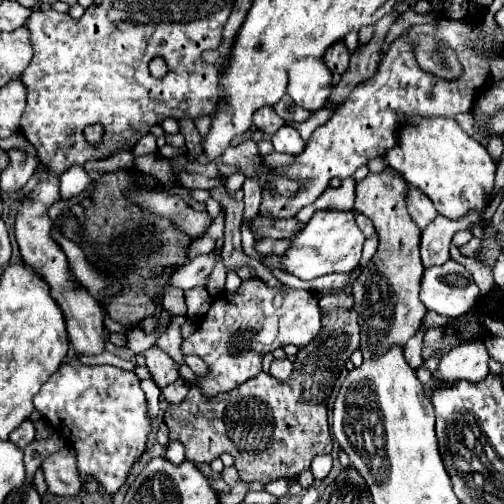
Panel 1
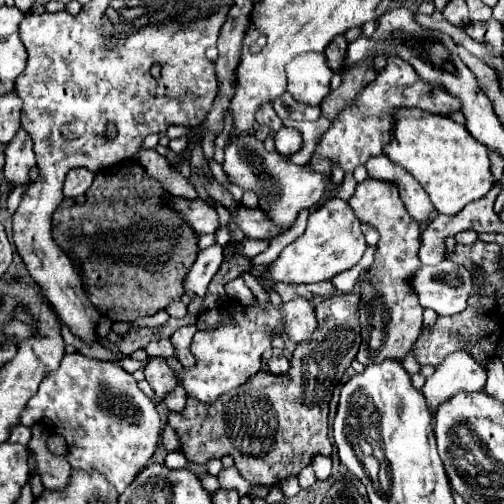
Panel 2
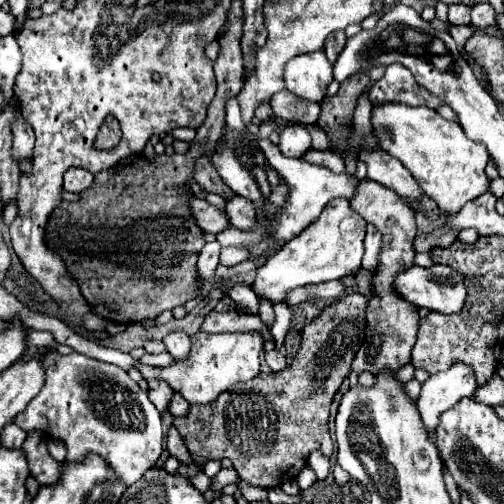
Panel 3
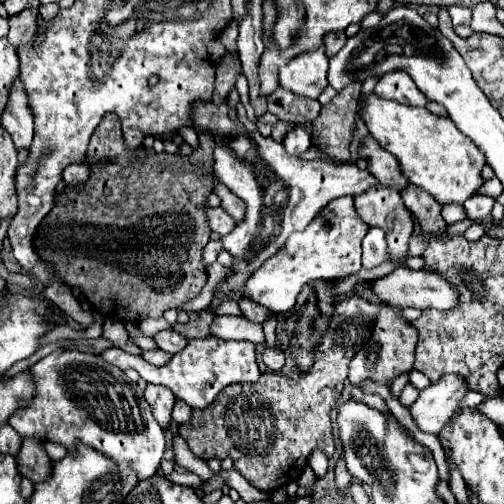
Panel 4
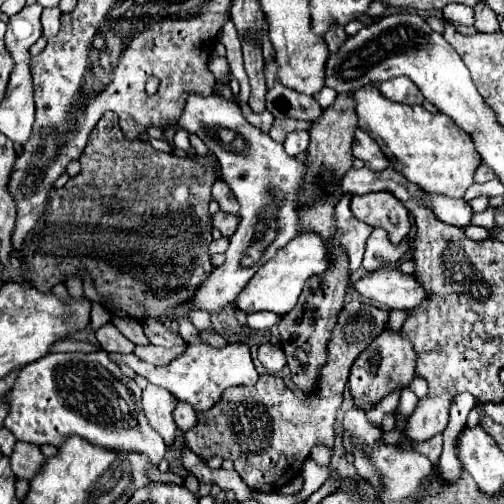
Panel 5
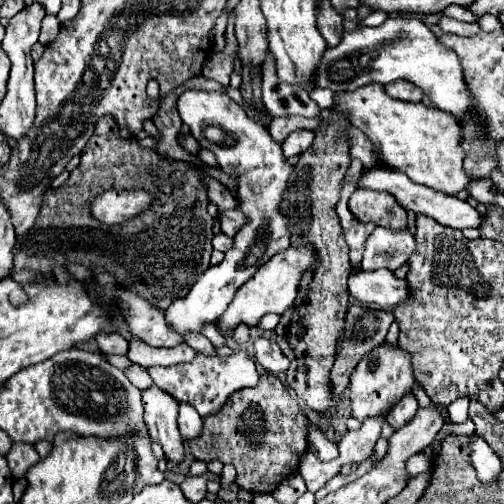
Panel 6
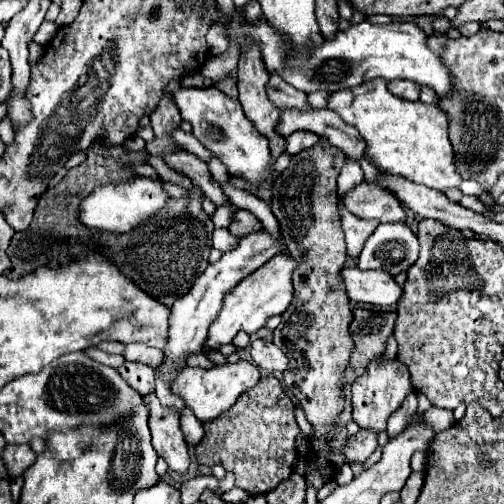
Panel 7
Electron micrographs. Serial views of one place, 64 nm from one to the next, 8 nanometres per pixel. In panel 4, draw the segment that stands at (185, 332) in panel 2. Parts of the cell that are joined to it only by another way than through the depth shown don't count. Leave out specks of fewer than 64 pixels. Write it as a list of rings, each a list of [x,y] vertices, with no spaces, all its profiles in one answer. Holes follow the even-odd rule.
[[[174,330],[156,332],[156,334],[154,334],[154,342],[158,344],[158,348],[162,348],[162,350],[166,350],[166,352],[170,352],[170,354],[180,352],[180,350],[188,344],[188,340],[186,340],[184,336],[180,336],[178,332],[174,332]]]

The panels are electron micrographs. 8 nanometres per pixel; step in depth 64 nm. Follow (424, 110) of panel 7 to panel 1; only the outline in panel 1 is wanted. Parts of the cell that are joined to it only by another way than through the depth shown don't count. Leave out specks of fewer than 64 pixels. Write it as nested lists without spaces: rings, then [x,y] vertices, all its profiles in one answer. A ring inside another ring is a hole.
[[[420,118],[408,120],[400,128],[400,140],[396,148],[384,156],[384,160],[402,174],[402,178],[418,186],[434,204],[438,214],[456,220],[468,210],[482,210],[494,188],[496,164],[488,150],[468,136],[454,118]]]

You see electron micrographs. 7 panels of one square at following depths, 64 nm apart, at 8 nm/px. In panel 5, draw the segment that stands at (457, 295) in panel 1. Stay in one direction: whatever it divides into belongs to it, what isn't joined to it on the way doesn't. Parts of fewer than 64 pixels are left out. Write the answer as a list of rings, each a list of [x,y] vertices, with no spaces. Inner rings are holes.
[[[382,268],[376,272],[364,274],[358,282],[352,284],[360,296],[370,298],[380,304],[380,308],[406,310],[416,308],[426,300],[426,290],[412,274],[402,274],[396,268]]]

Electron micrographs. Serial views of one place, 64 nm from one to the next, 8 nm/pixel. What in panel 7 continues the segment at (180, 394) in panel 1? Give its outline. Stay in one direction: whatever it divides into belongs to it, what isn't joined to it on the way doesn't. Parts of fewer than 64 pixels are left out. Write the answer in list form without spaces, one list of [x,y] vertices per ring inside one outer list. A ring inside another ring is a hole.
[[[184,408],[182,414],[180,414],[180,426],[182,426],[182,432],[184,432],[184,438],[188,440],[190,446],[196,446],[202,436],[204,436],[204,428],[202,424],[196,420],[196,416],[192,414],[190,408]]]

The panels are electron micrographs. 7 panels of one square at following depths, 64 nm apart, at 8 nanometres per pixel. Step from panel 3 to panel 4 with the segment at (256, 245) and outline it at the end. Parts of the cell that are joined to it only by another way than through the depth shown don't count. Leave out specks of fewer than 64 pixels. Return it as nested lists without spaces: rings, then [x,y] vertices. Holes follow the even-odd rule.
[[[210,100],[208,104],[196,104],[192,112],[196,112],[192,118],[196,124],[192,126],[198,132],[210,134],[216,142],[216,178],[246,204],[244,220],[222,238],[224,250],[234,256],[234,264],[230,266],[232,272],[216,284],[216,296],[230,296],[240,292],[248,276],[252,276],[252,272],[256,272],[256,268],[260,268],[268,256],[274,256],[292,232],[304,230],[330,200],[340,196],[356,196],[372,186],[378,186],[378,180],[368,170],[358,170],[356,164],[330,164],[322,160],[308,162],[288,156],[280,142],[272,140],[270,136],[264,138],[260,132],[248,132],[238,118],[232,120],[230,106],[226,102],[212,104]],[[240,136],[248,138],[250,142],[250,148],[244,156],[236,154],[232,148],[232,142]]]

